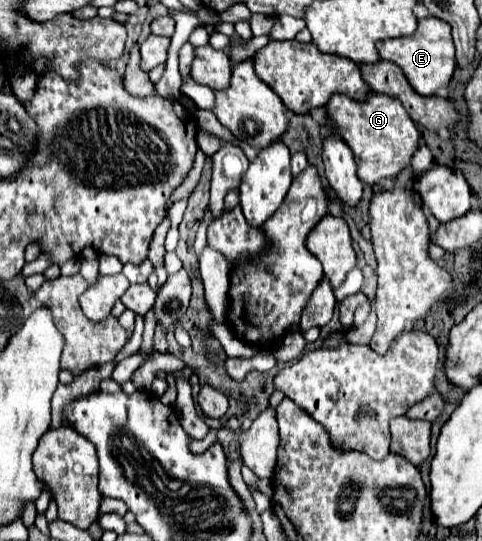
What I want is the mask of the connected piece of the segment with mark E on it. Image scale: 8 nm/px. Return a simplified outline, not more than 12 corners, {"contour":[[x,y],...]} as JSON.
{"contour":[[420,19],[410,37],[378,43],[422,97],[450,83],[450,25]]}

